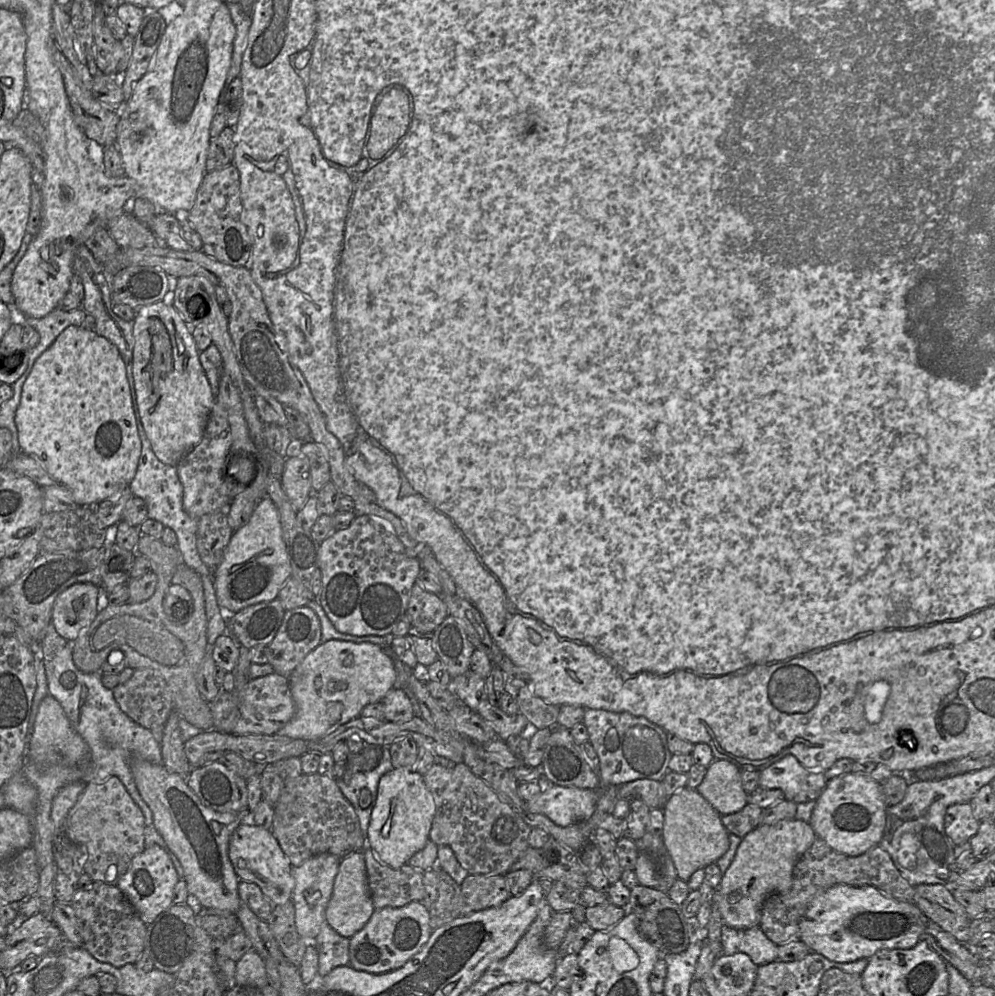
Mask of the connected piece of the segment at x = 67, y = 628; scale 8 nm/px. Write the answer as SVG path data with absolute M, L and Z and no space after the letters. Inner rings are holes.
M90 582L75 583L61 592L54 603L52 624L68 642L74 642L97 616L103 592Z

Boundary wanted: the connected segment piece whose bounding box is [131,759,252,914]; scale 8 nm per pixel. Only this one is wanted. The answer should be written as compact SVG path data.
M134 759L131 771L138 791L153 814L153 824L164 839L170 851L179 860L184 881L193 904L200 907L216 908L235 914L242 904L238 893L240 879L229 859L229 841L235 829L246 821L250 821L251 811L220 813L205 806L196 796L184 779L170 772L163 764L154 764L143 759Z

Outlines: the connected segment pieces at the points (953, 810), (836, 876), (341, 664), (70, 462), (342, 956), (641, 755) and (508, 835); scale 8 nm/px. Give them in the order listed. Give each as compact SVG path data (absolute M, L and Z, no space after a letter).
M969 802L957 803L947 808L944 827L947 836L958 845L969 841L977 833L979 821L974 817Z
M816 837L794 866L790 891L785 894L772 894L765 900L759 927L776 945L800 940L799 924L809 904L817 895L837 884L873 886L892 899L909 903L913 903L915 893L915 887L901 875L890 854L879 844L853 857L835 851L823 839Z
M321 642L288 676L296 710L293 718L277 734L293 739L316 740L360 717L363 708L368 704L382 702L386 694L397 686L397 672L390 654L390 651L369 642Z
M68 326L58 335L51 346L36 359L23 384L14 421L18 432L19 446L22 452L39 461L56 482L67 487L71 491L74 501L79 506L96 506L114 495L120 489L129 486L136 474L141 455L141 440L137 430L130 387L126 375L126 366L118 348L105 337L96 334L94 330L88 330L78 326Z
M327 921L323 922L316 937L318 979L324 978L335 967L350 964L350 939L339 935Z
M586 708L582 722L599 758L601 787L616 786L639 779L661 780L669 771L672 753L666 731L643 716Z
M435 762L423 778L435 804L429 840L437 846L449 846L460 865L470 875L505 875L509 872L510 867L529 848L528 839L532 827L509 804L500 800L495 791L474 775L464 763L456 763L453 768L446 768Z

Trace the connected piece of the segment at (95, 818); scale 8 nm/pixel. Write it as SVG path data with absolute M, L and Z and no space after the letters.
M115 776L109 777L102 782L90 782L86 785L76 804L67 815L65 833L72 842L83 846L87 851L84 872L93 881L102 882L110 886L116 886L120 878L117 863L122 855L127 855L130 865L130 860L146 848L144 840L144 815L127 792L123 783Z

